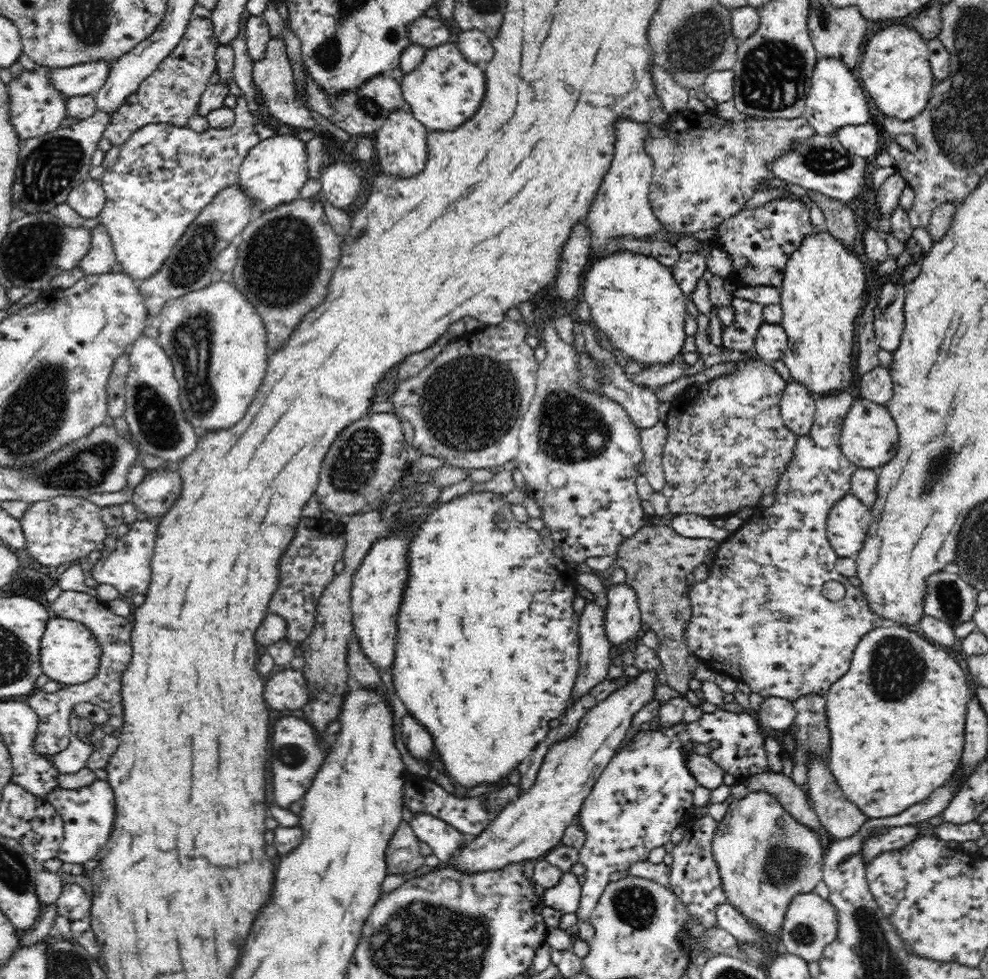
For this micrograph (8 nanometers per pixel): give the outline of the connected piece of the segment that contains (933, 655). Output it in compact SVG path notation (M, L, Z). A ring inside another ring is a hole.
M889 622L884 626L874 628L860 638L853 652L852 662L848 672L840 676L834 684L831 684L828 692L824 695L826 699L827 728L830 735L830 749L827 763L830 764L832 774L836 776L842 793L849 801L856 804L858 808L869 818L882 818L884 816L896 816L910 808L912 804L918 804L926 800L936 788L940 788L946 780L952 778L952 770L956 770L962 750L964 750L964 720L966 720L966 710L968 710L970 690L966 682L966 674L952 656L938 645L934 645L916 632L908 629L908 626Z

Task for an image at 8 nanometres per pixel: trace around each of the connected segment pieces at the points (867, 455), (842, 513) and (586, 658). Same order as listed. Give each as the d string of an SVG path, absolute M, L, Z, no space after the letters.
M856 398L841 428L841 449L848 459L858 468L878 470L896 456L898 445L897 424L887 407L868 399Z
M851 492L834 503L826 520L829 543L840 558L857 559L864 546L872 514Z
M590 601L579 614L579 673L572 699L606 681L610 663L610 641L604 632L605 609Z

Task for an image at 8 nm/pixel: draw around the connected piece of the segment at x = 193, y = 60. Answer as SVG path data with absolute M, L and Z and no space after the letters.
M199 5L192 10L190 24L178 46L164 57L158 68L140 83L135 94L130 95L109 120L99 142L100 150L108 152L112 146L121 147L132 136L132 132L147 124L164 122L186 127L191 116L197 114L202 93L217 69L215 56L220 44L214 35L211 16L211 10Z

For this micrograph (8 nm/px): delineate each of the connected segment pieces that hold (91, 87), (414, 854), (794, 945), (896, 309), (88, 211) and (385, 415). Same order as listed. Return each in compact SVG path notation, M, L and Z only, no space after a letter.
M92 60L76 66L55 68L51 72L51 83L68 97L96 94L104 86L112 61Z
M403 821L397 826L387 849L389 853L387 872L392 875L404 875L405 872L418 870L425 864L425 857L420 853L420 840L414 829Z
M814 891L797 894L787 906L784 922L779 933L779 944L781 951L801 956L808 962L814 962L820 960L823 950L833 940L836 940L838 931L836 909L829 900L824 900Z
M895 283L880 286L874 310L874 332L880 348L893 353L900 344L904 330L905 288Z
M90 175L68 195L67 203L86 219L98 217L106 199L103 184L99 179L92 178Z
M378 412L366 414L360 420L349 424L332 443L322 463L319 474L319 483L316 487L316 496L326 509L339 516L352 516L367 510L370 503L383 500L396 482L408 474L411 453L406 449L402 419L397 412Z

